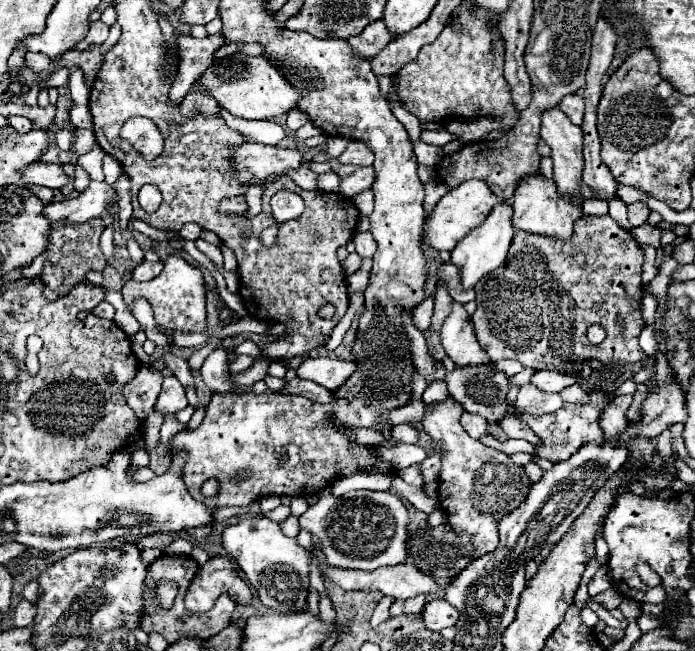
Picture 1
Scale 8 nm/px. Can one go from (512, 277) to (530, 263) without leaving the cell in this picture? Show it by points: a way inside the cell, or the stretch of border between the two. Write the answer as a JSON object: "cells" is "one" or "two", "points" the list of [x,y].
{"cells":"one","points":[[524,274]]}

